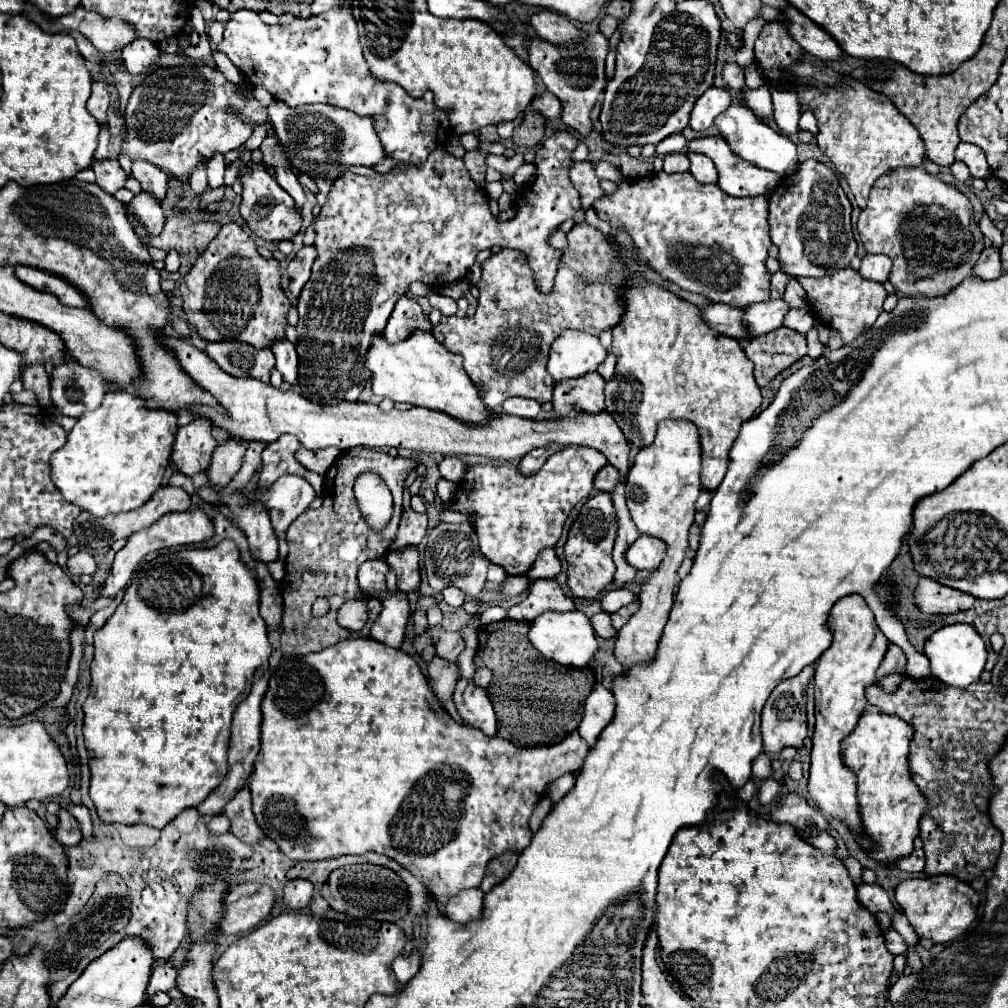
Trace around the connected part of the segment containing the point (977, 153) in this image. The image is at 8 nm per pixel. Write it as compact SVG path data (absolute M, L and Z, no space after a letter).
M960 143L954 157L956 157L956 161L962 161L968 165L970 177L980 177L980 179L990 177L990 167L986 165L986 155L976 145Z

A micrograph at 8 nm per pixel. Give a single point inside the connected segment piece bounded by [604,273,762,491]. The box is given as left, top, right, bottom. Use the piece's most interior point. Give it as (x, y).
(661, 342)

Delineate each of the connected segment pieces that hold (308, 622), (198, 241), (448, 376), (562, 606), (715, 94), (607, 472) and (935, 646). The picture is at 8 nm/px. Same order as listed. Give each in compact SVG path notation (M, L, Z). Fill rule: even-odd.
M366 447L348 449L338 457L338 461L328 469L324 477L324 503L320 509L306 509L302 515L298 515L290 529L286 531L290 553L286 557L286 577L280 583L282 599L284 599L284 615L282 615L282 651L286 657L306 655L312 651L326 649L330 645L336 645L342 639L352 637L368 637L372 623L382 611L382 603L378 599L370 599L368 609L370 617L362 631L352 633L348 629L342 629L336 623L336 611L342 603L352 601L358 597L358 579L356 571L366 559L384 557L390 541L394 539L398 531L398 521L402 515L402 491L404 491L404 479L406 475L418 465L414 457L390 457L384 451L374 451ZM362 471L376 471L386 485L392 489L394 497L394 511L392 511L392 527L384 527L382 531L372 529L366 525L356 497L354 497L354 481ZM316 597L326 597L330 601L330 611L324 617L312 615L312 605Z
M172 209L164 225L164 231L158 237L152 237L148 245L164 249L164 251L174 249L180 255L196 259L200 253L204 253L206 245L218 235L220 227L222 227L220 223L194 221L186 213Z
M414 331L398 345L390 345L382 335L376 335L366 355L366 367L372 371L374 395L442 411L462 423L480 425L496 413L484 405L478 387L470 381L462 367L462 357L442 347L442 343L438 343L432 333Z
M546 579L532 581L526 601L510 607L506 617L514 621L532 621L544 611L566 612L574 609L576 609L574 599L564 595L560 583L556 579Z
M710 87L698 101L694 103L694 113L690 113L690 127L694 131L706 131L714 119L726 111L726 107L732 103L732 97L724 89Z
M604 465L596 477L594 477L594 487L598 491L612 491L612 487L618 485L618 469L614 469L612 465Z
M956 623L956 625L946 625L938 631L934 631L926 643L924 643L924 655L930 661L930 671L934 677L944 681L946 685L952 687L968 687L974 681L980 679L980 673L986 665L986 645L982 637L978 637L978 631L972 625L966 623Z

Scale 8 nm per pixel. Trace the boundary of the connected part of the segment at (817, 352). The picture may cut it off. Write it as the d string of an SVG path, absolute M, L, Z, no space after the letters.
M814 323L814 327L808 331L808 357L812 359L818 359L822 353L824 353L824 345L818 341L818 327L820 323Z

